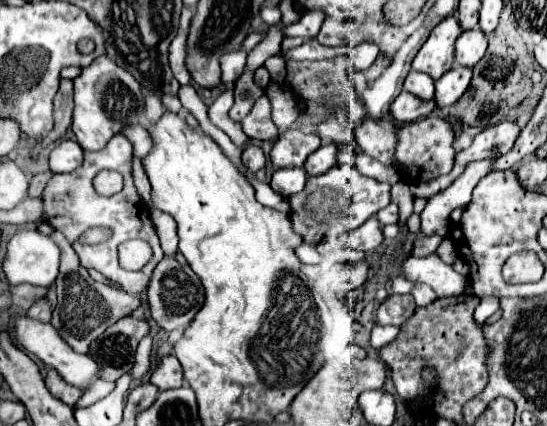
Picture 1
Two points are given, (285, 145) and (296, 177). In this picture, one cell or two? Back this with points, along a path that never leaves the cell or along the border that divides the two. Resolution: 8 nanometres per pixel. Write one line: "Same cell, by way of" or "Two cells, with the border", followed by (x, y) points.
Two cells, with the border (275, 169), (304, 167)

